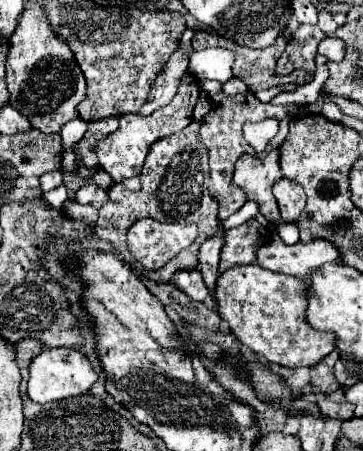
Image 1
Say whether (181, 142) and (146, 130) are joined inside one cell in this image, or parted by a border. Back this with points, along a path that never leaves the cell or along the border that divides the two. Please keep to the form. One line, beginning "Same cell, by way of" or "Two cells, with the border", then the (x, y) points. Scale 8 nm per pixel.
Two cells, with the border (114, 183), (138, 176), (143, 169), (151, 146), (161, 140), (161, 138), (172, 136), (184, 130), (194, 120)

